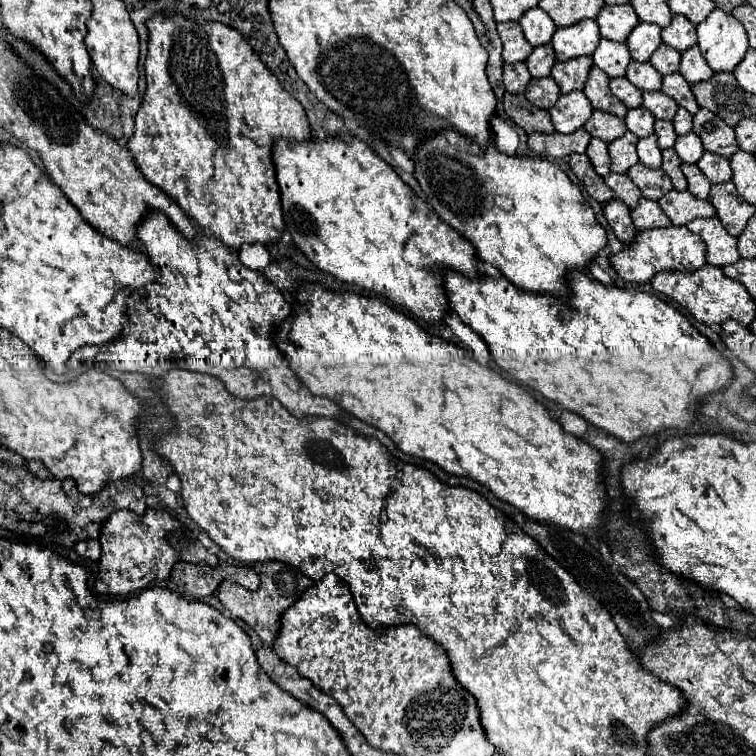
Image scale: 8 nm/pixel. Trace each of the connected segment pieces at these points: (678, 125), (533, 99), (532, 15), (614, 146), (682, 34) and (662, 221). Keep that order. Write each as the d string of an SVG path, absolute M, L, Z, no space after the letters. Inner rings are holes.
M679 108L677 114L675 114L675 118L673 118L673 126L675 126L675 132L677 132L679 136L681 136L681 134L687 134L687 132L693 130L693 116L691 116L687 110Z
M547 76L547 78L533 78L525 90L525 96L529 98L529 102L537 108L545 108L549 110L557 98L559 98L559 86L557 82Z
M531 8L523 14L523 18L519 20L525 38L529 40L531 46L543 46L549 44L557 26L553 24L553 20L549 18L549 14L541 8Z
M625 132L623 138L617 138L615 142L609 144L609 154L611 154L611 172L627 174L627 170L639 162L637 158L637 142L639 138L631 132Z
M673 16L671 24L667 28L663 28L661 38L667 46L683 52L689 50L693 46L697 46L697 34L695 34L695 24L689 22L683 16Z
M647 198L639 200L639 204L631 210L631 218L639 230L671 226L671 220L663 214L661 206L655 200L647 200Z

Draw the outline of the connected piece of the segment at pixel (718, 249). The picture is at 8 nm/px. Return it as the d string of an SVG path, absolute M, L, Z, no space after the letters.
M697 218L687 224L693 234L699 234L707 244L707 262L715 266L735 264L739 260L737 238L731 236L719 218Z

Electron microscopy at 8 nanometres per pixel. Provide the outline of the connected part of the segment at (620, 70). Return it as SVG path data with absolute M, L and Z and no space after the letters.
M601 40L599 48L593 54L593 62L597 68L601 68L609 78L625 76L625 70L631 62L631 54L625 42L613 42L613 40Z

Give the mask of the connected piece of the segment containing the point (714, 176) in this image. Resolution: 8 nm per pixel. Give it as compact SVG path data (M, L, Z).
M705 152L703 158L697 162L697 166L701 168L701 172L707 176L707 180L711 184L719 184L719 182L727 182L733 176L733 170L729 166L729 160L719 156L719 154L711 154Z

